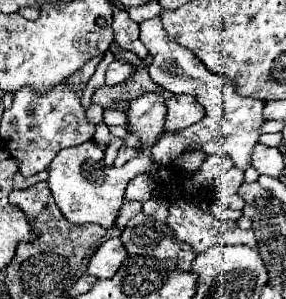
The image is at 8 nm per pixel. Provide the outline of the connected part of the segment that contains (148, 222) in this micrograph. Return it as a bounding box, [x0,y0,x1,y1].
[120,213,196,271]

